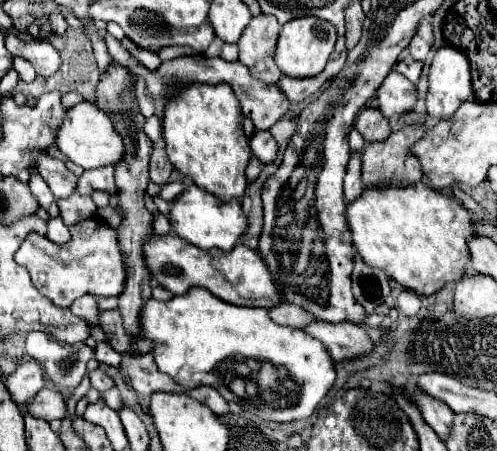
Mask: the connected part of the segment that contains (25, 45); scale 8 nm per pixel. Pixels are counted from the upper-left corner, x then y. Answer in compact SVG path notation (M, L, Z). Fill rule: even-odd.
M6 34L6 48L12 56L20 56L28 60L38 76L52 76L58 70L60 54L58 50L46 40L18 40L16 34Z

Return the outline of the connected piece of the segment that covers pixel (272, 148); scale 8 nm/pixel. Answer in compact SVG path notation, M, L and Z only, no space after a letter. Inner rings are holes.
M256 132L256 134L250 138L250 148L252 148L252 154L254 154L262 164L274 162L274 158L276 158L276 154L278 154L278 144L276 144L276 140L272 138L270 132Z

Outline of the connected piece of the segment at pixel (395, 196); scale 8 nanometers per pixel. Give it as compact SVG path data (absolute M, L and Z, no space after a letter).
M416 182L412 186L382 186L382 188L366 188L356 202L346 206L346 218L350 226L352 244L364 258L364 262L372 268L384 270L390 278L394 278L400 286L418 292L420 296L432 296L442 290L450 282L458 282L470 264L468 240L476 236L474 220L466 206L462 206L454 196L446 192L438 192L434 188Z

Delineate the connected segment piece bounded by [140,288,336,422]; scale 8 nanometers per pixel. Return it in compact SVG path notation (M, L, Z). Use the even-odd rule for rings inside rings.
M192 288L188 294L182 294L180 298L174 296L168 302L150 298L140 314L140 324L142 324L142 336L152 338L156 342L152 352L154 352L158 370L164 370L166 374L170 374L186 390L192 390L196 386L214 386L228 402L240 402L240 398L220 378L220 364L224 360L228 360L232 356L248 356L248 358L256 358L262 362L270 362L276 368L286 368L290 372L290 376L296 380L296 384L300 386L300 400L298 400L298 404L294 404L290 408L272 410L270 422L292 422L292 420L308 418L314 412L314 408L318 406L318 402L326 396L326 392L334 386L334 380L336 380L334 360L320 340L312 338L310 334L304 334L298 328L288 328L288 326L280 326L280 324L272 322L272 318L268 318L268 310L264 310L264 308L232 306L230 302L220 302L220 298L216 298L214 294L208 294L208 290Z

